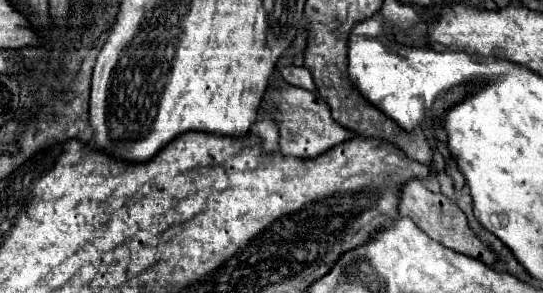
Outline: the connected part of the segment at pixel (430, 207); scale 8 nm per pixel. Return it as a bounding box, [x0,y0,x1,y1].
[397,179,495,265]

